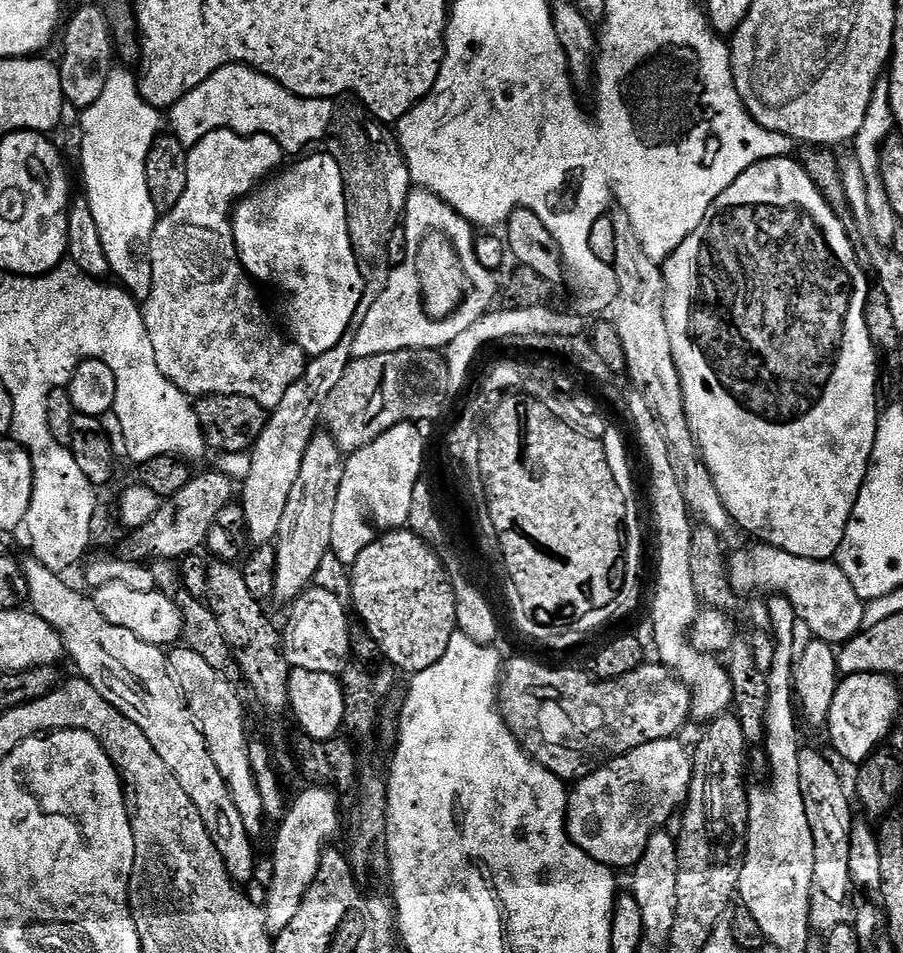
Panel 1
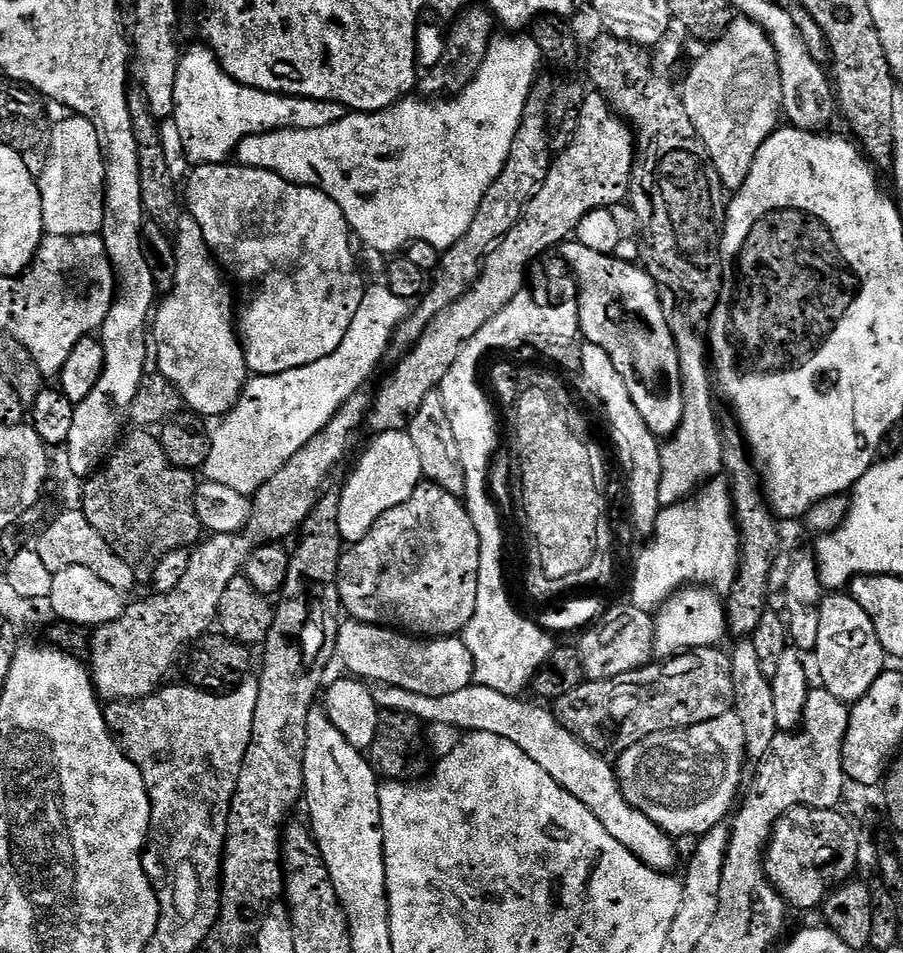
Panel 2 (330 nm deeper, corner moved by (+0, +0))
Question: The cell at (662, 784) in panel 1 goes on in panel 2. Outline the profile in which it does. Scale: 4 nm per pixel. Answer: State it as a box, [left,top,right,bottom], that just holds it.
[614,710,748,838]

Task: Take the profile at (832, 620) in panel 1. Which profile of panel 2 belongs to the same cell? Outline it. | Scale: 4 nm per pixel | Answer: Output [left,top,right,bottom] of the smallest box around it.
[814,594,886,702]

